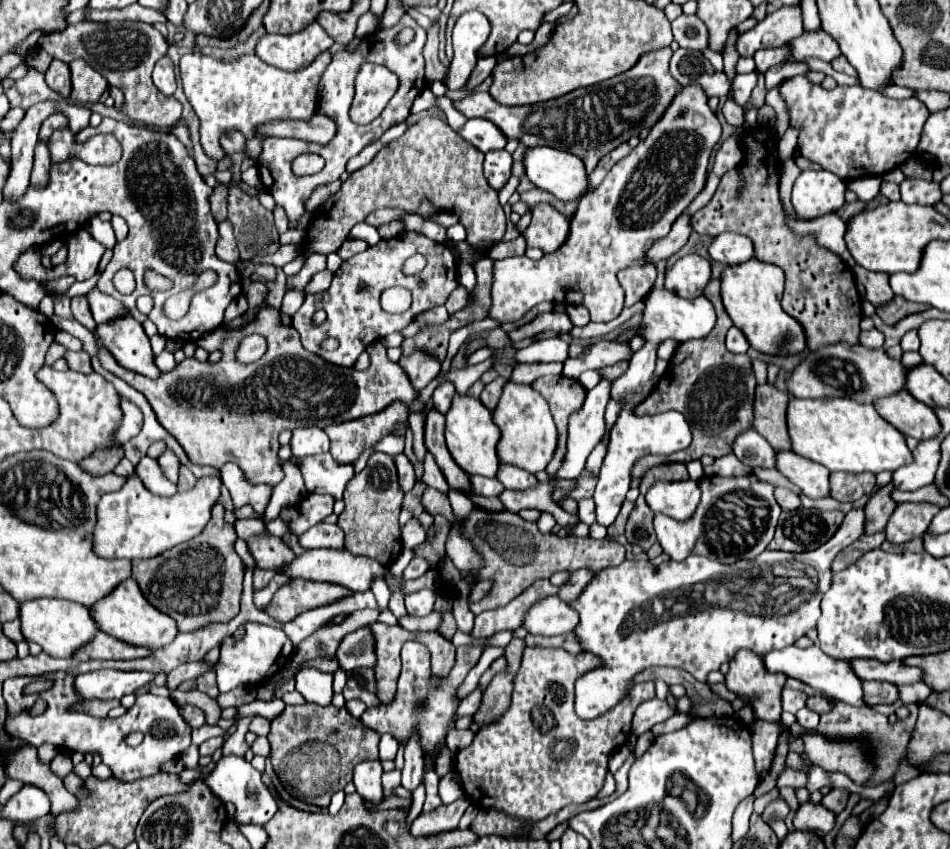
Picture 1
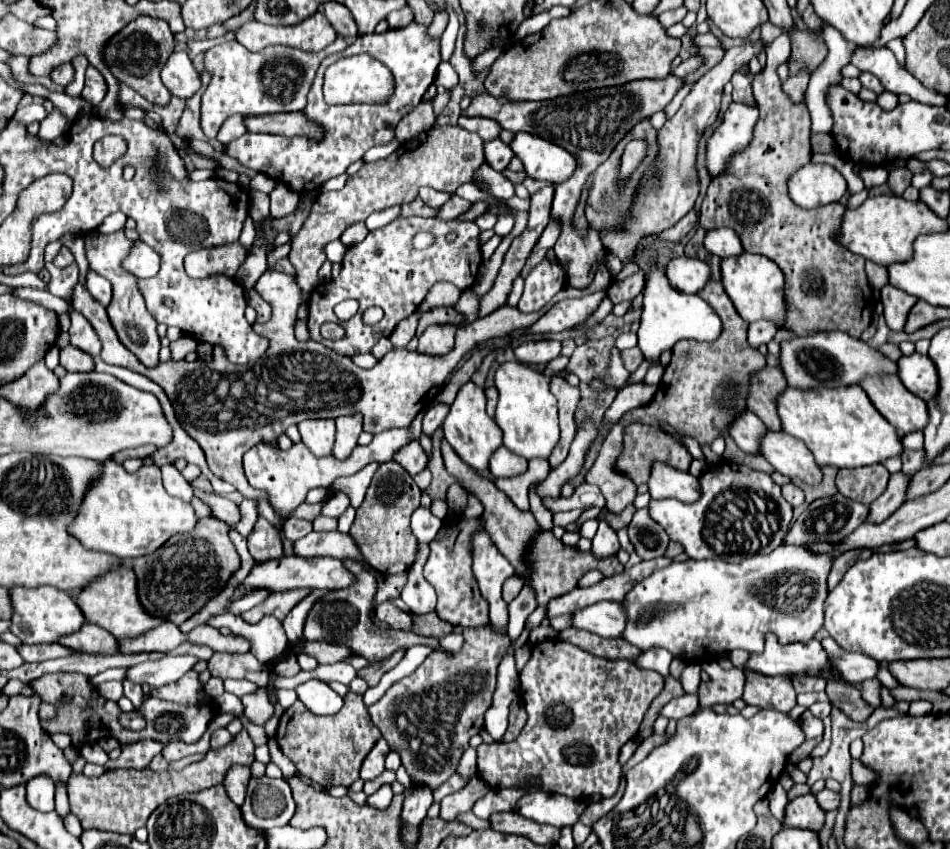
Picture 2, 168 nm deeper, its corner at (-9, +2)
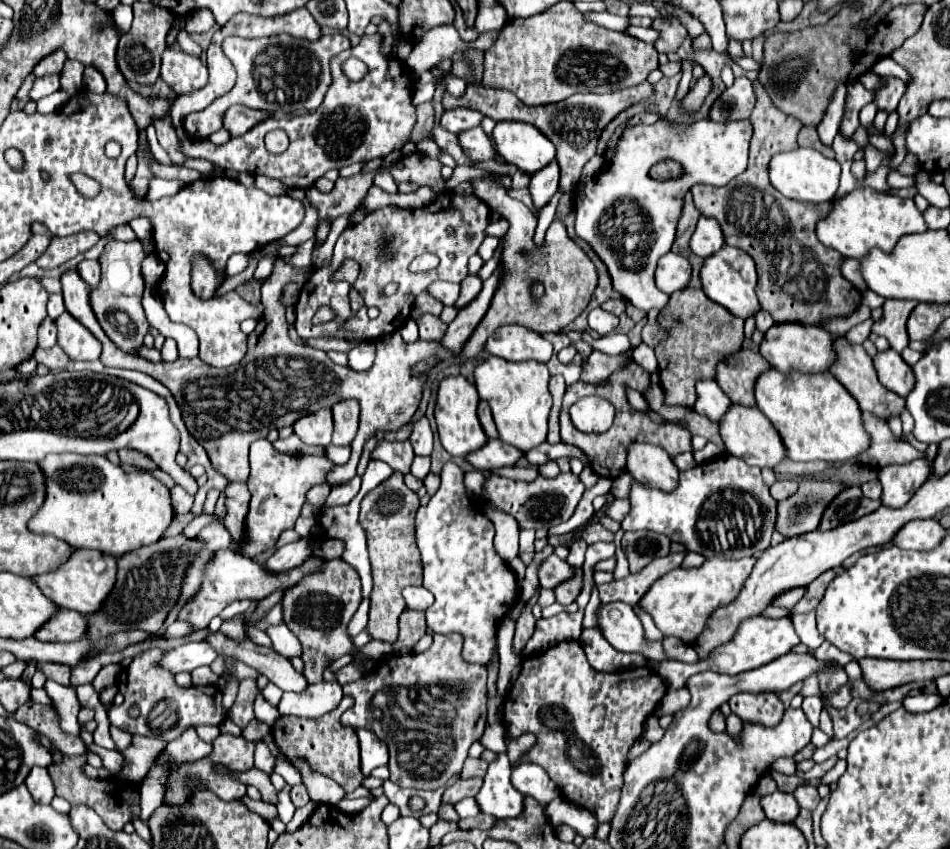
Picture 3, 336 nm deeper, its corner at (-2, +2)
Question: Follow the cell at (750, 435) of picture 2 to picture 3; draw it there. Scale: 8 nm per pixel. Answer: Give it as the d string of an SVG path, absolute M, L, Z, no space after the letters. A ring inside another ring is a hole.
M699 379L695 391L697 391L697 401L693 409L699 415L709 417L711 421L721 421L731 401L727 399L727 395L723 395L719 385L713 379Z

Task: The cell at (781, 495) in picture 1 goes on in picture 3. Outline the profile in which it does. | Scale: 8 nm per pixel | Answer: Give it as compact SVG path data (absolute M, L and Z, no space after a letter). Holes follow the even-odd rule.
M793 479L775 481L769 489L771 489L771 497L773 497L773 499L783 501L783 499L787 499L789 495L793 495L793 493L797 491L797 481L793 481Z

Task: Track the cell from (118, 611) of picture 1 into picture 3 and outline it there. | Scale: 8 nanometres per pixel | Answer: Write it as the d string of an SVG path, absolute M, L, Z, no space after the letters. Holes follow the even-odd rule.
M73 549L69 559L63 563L63 567L57 567L55 571L51 571L47 575L35 575L31 579L43 591L43 595L47 595L59 607L73 609L73 611L79 611L81 615L87 615L101 607L101 603L109 595L111 587L115 585L115 573L117 573L115 557L103 555L101 551Z

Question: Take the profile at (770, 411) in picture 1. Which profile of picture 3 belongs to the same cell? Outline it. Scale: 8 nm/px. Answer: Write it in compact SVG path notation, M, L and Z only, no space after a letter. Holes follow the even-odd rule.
M741 349L735 355L729 355L725 361L717 363L715 381L723 393L739 405L755 405L755 381L757 375L767 371L769 363L751 349Z

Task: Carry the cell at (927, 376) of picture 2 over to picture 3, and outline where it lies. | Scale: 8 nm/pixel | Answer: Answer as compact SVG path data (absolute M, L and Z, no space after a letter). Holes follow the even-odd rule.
M881 351L873 357L873 365L877 371L877 377L881 383L885 383L887 389L897 393L899 397L907 397L909 391L913 389L913 369L903 361L903 357L893 351Z

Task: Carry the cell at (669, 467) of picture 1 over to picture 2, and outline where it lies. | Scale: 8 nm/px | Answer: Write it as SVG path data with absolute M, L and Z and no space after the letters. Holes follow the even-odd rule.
M632 423L630 427L626 427L626 435L624 435L624 451L622 455L618 457L618 471L630 475L630 479L640 485L640 483L646 483L648 477L650 477L650 467L656 463L656 461L662 461L670 467L676 467L678 471L688 471L690 469L690 463L692 463L692 455L686 451L686 447L678 445L670 435L662 433L660 429L654 429L654 427L648 427L648 425L642 425L642 423Z

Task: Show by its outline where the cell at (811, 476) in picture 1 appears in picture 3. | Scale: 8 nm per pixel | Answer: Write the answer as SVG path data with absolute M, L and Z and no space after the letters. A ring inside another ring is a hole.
M733 403L727 409L727 415L719 421L719 433L723 439L725 451L729 455L743 459L747 465L773 469L781 459L785 459L785 449L783 449L779 433L775 431L773 423L757 407L743 407Z

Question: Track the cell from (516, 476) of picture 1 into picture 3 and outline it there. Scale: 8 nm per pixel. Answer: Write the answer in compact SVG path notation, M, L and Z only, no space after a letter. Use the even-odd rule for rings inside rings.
M491 439L481 449L469 453L465 459L479 471L491 471L499 467L513 467L521 455L523 453L517 447L511 447L501 439Z

